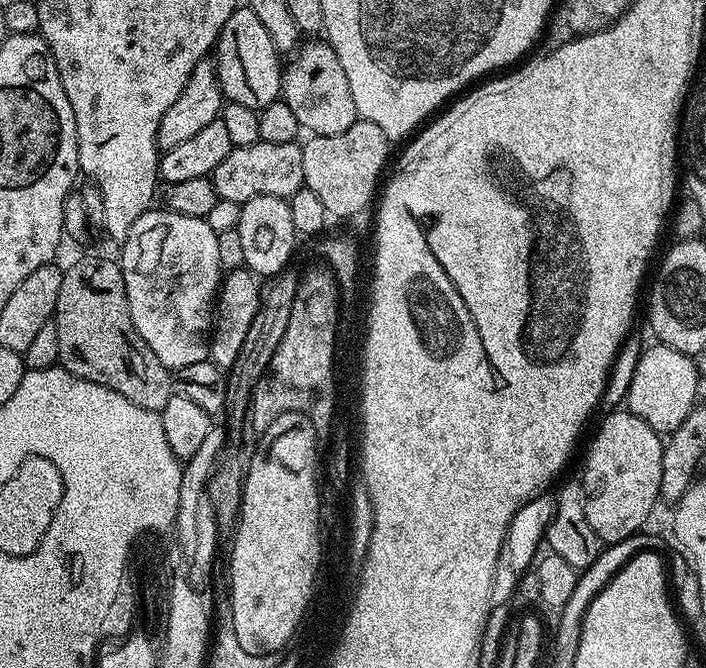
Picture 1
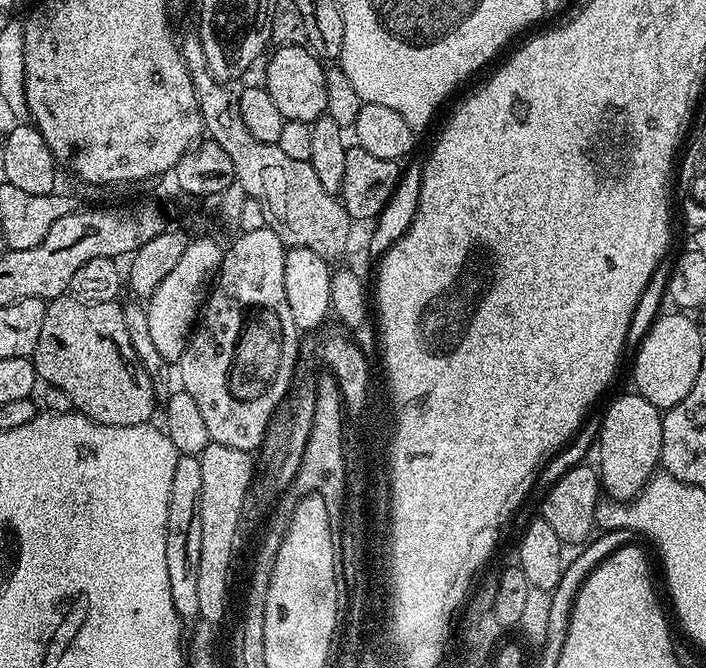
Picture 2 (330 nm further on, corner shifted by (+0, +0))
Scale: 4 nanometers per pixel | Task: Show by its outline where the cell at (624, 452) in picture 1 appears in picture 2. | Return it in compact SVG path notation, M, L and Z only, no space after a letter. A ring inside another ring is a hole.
M638 394L620 396L605 412L602 412L598 450L600 464L598 471L603 491L613 500L627 502L636 497L657 475L662 450L661 409Z

